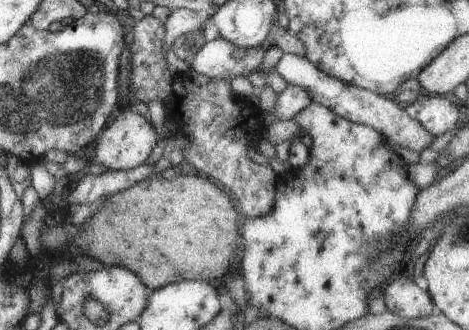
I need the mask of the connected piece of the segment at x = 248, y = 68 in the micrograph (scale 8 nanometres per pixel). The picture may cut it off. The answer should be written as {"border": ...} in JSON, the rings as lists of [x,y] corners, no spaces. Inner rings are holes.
{"border":[[[214,34],[191,58],[191,70],[211,80],[248,77],[262,65],[265,50],[260,44],[243,48]]]}

